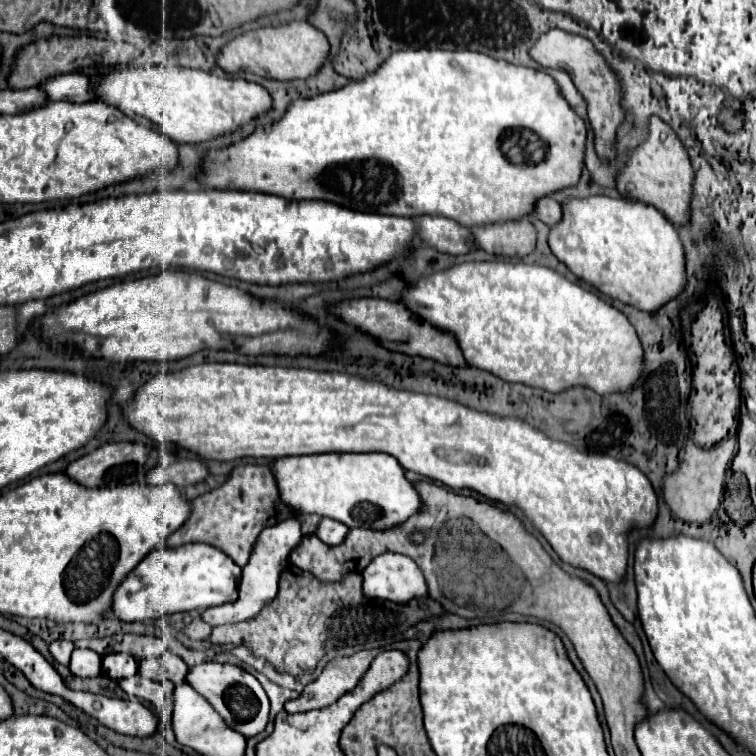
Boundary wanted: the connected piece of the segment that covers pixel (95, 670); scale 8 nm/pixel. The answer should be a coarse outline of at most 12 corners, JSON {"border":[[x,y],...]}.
{"border":[[76,648],[70,670],[82,678],[100,674],[100,654]]}

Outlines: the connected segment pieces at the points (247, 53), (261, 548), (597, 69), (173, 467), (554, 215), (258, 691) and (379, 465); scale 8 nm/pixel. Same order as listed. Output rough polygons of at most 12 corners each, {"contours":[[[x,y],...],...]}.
{"contours":[[[308,22],[256,28],[216,64],[274,80],[308,78],[328,40]],[[296,520],[266,528],[242,568],[238,600],[204,610],[210,626],[256,618],[276,598],[302,538]],[[564,30],[530,48],[542,68],[568,72],[588,104],[596,152],[612,158],[620,84],[592,42]],[[176,460],[148,472],[146,484],[178,488],[208,478],[202,460]],[[540,198],[534,216],[552,226],[560,220],[560,202]],[[202,662],[186,680],[246,738],[270,702],[244,668]],[[390,454],[274,462],[300,512],[388,530],[424,502]]]}

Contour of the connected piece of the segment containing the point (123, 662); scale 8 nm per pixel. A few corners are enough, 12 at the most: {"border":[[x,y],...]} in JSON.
{"border":[[130,654],[102,656],[102,674],[112,680],[132,676],[138,662]]}

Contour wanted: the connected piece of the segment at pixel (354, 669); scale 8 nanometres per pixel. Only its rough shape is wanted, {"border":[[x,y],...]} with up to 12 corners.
{"border":[[378,650],[332,658],[284,708],[292,714],[334,704],[356,686]]}

